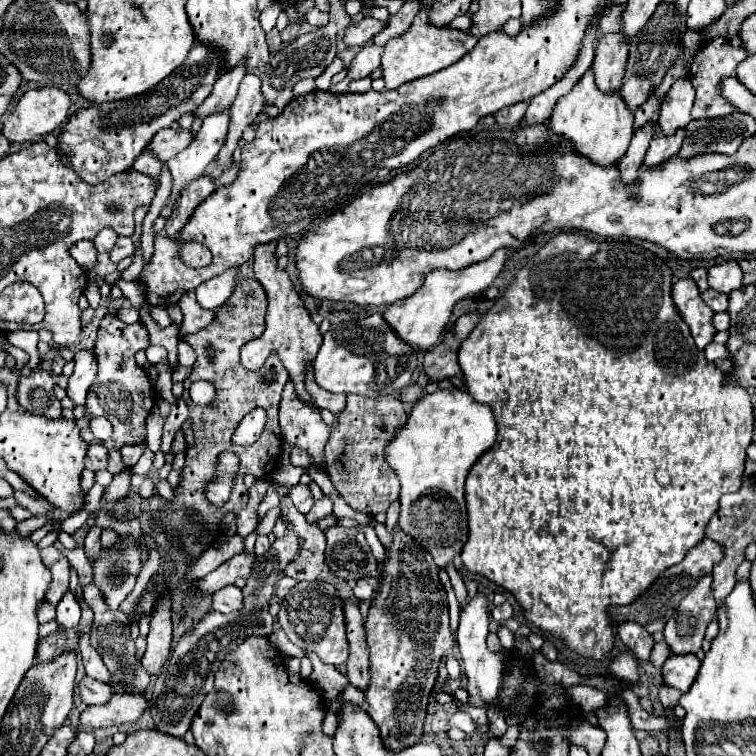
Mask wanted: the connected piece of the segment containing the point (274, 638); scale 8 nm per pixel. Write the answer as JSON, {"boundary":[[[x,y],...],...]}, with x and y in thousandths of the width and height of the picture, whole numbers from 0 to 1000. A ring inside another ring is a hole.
{"boundary":[[[368,832],[356,840],[356,848],[360,854],[370,861],[372,865],[385,869],[402,869],[402,861],[380,844],[377,836],[373,832]]]}

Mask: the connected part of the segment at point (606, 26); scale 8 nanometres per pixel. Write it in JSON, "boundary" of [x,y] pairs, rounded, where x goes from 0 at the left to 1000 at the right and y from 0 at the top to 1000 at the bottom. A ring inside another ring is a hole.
{"boundary":[[[810,7],[804,9],[804,20],[799,20],[799,25],[794,25],[791,38],[796,44],[810,44],[810,41],[820,41],[820,30],[817,30],[817,20],[823,17],[820,7]]]}

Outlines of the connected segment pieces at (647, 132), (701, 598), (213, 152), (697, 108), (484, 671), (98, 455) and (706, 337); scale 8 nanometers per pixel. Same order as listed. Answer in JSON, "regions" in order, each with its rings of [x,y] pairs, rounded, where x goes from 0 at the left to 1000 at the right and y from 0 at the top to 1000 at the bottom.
{"regions":[[[[857,160],[852,168],[841,171],[839,173],[839,181],[833,187],[833,194],[831,200],[825,202],[825,208],[820,210],[820,231],[828,242],[836,242],[841,234],[844,234],[844,221],[849,218],[852,213],[852,205],[854,205],[854,197],[857,197],[857,189],[862,187],[865,181],[865,163]]],[[[931,761],[923,774],[894,803],[894,811],[881,821],[878,845],[892,866],[921,864],[929,853],[937,824],[947,816],[947,795],[939,782],[942,761]]],[[[296,144],[291,149],[275,152],[259,176],[254,192],[249,192],[238,205],[228,208],[222,213],[222,224],[228,229],[228,263],[225,269],[214,276],[214,287],[222,287],[228,282],[230,263],[238,250],[243,250],[251,239],[265,234],[275,216],[291,202],[299,179],[302,179],[302,163],[304,163],[304,147]]],[[[955,46],[934,54],[918,73],[915,86],[913,86],[913,97],[910,104],[915,107],[918,118],[921,118],[921,134],[918,134],[918,144],[915,144],[915,157],[942,157],[942,155],[958,155],[974,147],[974,142],[955,128],[952,123],[952,110],[960,102],[974,102],[974,89],[979,81],[987,78],[987,67],[984,65],[974,65],[966,60],[963,52],[958,52]]],[[[632,782],[627,790],[616,790],[616,800],[608,806],[608,827],[603,835],[603,848],[606,848],[606,856],[611,864],[614,893],[619,896],[619,917],[622,917],[619,930],[630,933],[630,935],[643,935],[656,925],[661,893],[667,888],[667,874],[669,874],[669,869],[664,864],[651,864],[643,856],[646,827],[648,827],[646,790],[638,782]]],[[[119,589],[111,607],[111,618],[122,623],[132,623],[140,620],[140,612],[143,612],[143,594],[135,589]]],[[[915,366],[897,369],[889,380],[892,401],[902,417],[902,422],[913,430],[915,446],[926,462],[931,462],[937,454],[942,454],[947,435],[942,430],[944,411],[929,398],[926,385],[921,380],[921,372]]]]}

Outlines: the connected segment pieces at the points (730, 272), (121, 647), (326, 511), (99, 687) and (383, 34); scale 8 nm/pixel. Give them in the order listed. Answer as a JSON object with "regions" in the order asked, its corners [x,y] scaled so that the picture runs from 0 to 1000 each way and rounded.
{"regions":[[[[963,343],[937,356],[937,377],[952,388],[968,388],[981,380],[981,358],[974,343]]],[[[116,771],[111,776],[111,795],[116,803],[124,808],[124,824],[122,824],[122,840],[119,840],[119,853],[132,864],[138,880],[146,888],[146,903],[148,906],[167,906],[169,917],[183,917],[188,919],[196,906],[198,906],[198,890],[188,882],[183,866],[180,866],[180,853],[172,840],[172,821],[169,813],[164,813],[159,806],[146,806],[138,798],[138,787],[127,771]]],[[[429,655],[426,660],[418,660],[418,663],[415,663],[415,671],[413,671],[410,679],[405,681],[405,687],[407,687],[410,692],[415,692],[415,689],[421,689],[423,684],[437,681],[437,679],[439,679],[439,671],[442,671],[439,660],[437,660],[434,655]]],[[[119,893],[108,896],[108,901],[101,903],[103,906],[103,917],[108,930],[114,933],[132,933],[132,930],[143,930],[143,925],[148,922],[148,909],[122,898]]],[[[542,1],[542,4],[534,4],[532,12],[516,25],[516,30],[495,49],[495,57],[497,60],[511,60],[516,52],[521,52],[524,46],[532,46],[534,41],[540,41],[540,36],[545,33],[550,17],[553,17],[553,4],[550,1]]]]}

